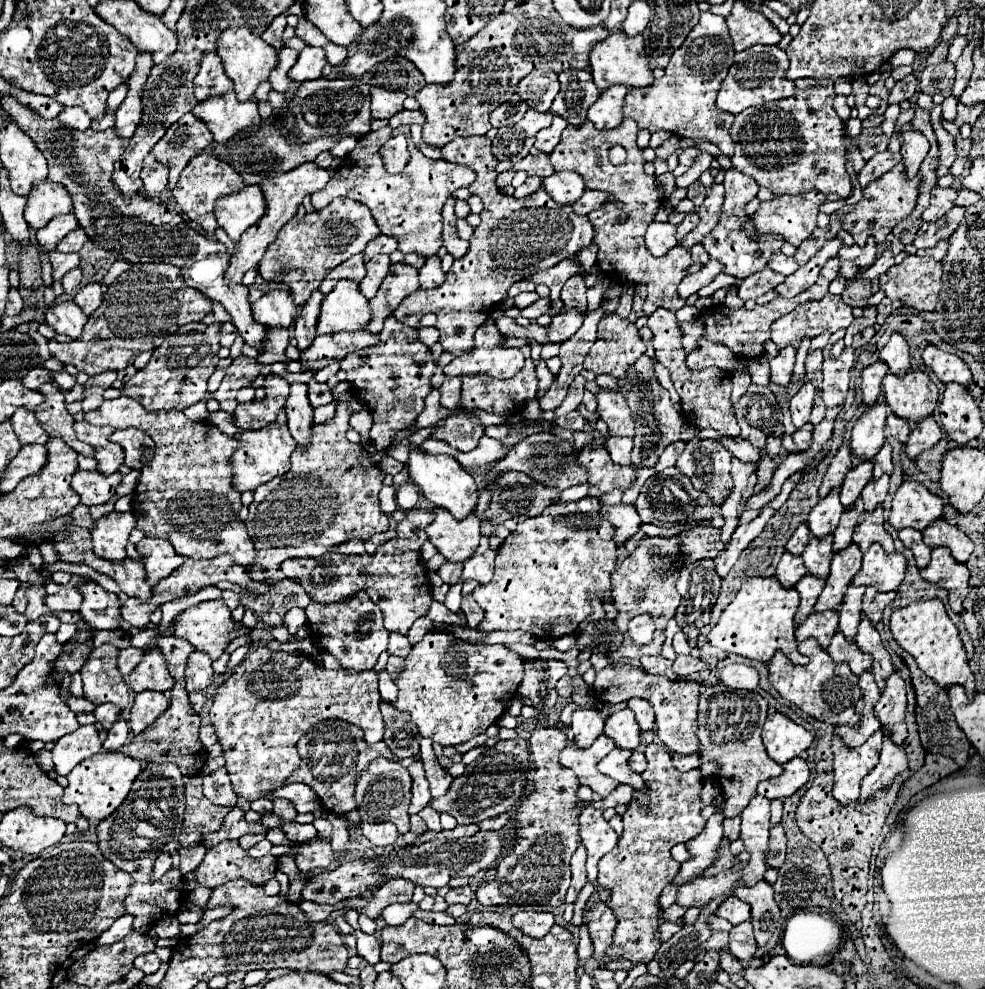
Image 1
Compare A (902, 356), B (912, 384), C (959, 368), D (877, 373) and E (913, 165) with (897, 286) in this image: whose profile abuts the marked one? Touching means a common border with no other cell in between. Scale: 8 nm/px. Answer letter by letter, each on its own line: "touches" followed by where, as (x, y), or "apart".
A: apart
B: apart
C: apart
D: apart
E: apart

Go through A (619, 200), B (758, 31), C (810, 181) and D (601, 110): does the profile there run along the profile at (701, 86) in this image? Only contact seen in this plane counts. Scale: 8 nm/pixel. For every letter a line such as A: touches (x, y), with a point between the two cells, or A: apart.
A: touches (634, 121)
B: touches (729, 35)
C: touches (731, 137)
D: touches (624, 104)

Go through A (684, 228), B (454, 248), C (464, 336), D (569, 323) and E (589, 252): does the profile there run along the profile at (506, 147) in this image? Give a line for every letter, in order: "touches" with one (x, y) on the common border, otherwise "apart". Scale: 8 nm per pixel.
A: apart
B: apart
C: touches (492, 152)
D: apart
E: apart

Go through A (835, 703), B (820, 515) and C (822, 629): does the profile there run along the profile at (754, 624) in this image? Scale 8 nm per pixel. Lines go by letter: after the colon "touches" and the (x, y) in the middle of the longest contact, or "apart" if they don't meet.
A: touches (789, 659)
B: apart
C: touches (795, 635)

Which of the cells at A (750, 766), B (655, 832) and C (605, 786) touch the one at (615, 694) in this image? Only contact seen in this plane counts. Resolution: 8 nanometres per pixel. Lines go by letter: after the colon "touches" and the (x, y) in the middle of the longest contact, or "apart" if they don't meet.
A: touches (696, 721)
B: touches (666, 747)
C: apart

